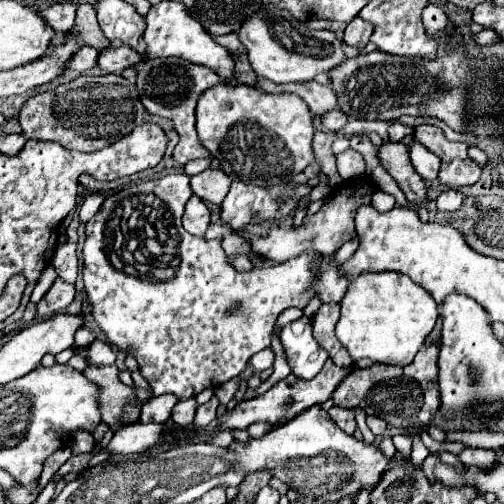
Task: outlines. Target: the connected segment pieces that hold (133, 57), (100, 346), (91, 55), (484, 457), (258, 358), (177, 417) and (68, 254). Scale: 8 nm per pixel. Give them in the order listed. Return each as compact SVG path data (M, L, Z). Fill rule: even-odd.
M120 46L120 48L104 48L104 52L100 52L98 56L98 66L106 72L122 72L128 66L136 66L142 62L142 56L128 46Z
M94 340L88 348L86 348L86 358L90 362L90 366L104 366L104 364L114 364L116 354L112 352L112 348L100 340Z
M80 48L80 52L76 52L76 56L72 56L72 60L68 60L66 70L76 70L76 72L90 70L96 66L96 56L98 56L96 48Z
M466 448L458 458L462 464L476 468L490 468L492 464L496 464L496 454L492 450L482 450L482 448Z
M264 348L260 354L252 356L250 358L250 364L256 368L256 370L266 370L266 368L272 368L274 364L274 350L272 348Z
M194 398L186 400L186 402L178 402L172 410L172 422L178 426L188 426L194 422L194 412L196 412L198 404Z
M64 244L56 250L52 264L56 266L58 278L62 278L68 284L76 282L78 276L78 256L76 256L76 244Z

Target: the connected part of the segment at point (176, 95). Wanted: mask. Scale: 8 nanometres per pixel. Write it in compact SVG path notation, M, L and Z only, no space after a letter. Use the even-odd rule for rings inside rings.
M156 58L156 60L148 60L140 66L138 78L136 78L136 88L140 92L140 102L144 104L144 108L150 114L156 116L164 116L170 118L176 126L176 132L180 134L180 142L174 148L174 162L184 166L188 160L196 160L196 158L210 158L210 152L204 148L204 144L200 144L200 138L196 136L196 100L202 96L204 90L216 86L220 82L220 78L210 70L210 68L200 68L192 62L186 62L182 58Z

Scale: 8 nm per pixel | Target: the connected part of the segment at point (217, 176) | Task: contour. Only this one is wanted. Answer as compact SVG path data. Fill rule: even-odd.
M208 168L200 174L194 174L190 186L192 186L192 192L198 198L202 198L206 204L218 206L218 204L222 204L224 196L228 194L230 176L220 168Z

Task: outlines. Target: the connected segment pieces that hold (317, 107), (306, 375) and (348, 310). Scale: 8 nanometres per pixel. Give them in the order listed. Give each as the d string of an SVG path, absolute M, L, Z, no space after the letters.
M258 78L258 86L264 92L272 92L272 94L280 94L280 92L290 92L300 96L310 112L314 116L324 116L324 112L332 112L338 108L338 100L336 100L336 92L328 86L322 86L318 82L304 82L304 84L276 84L270 82L266 78Z
M305 316L296 322L286 324L280 330L280 342L284 346L286 360L292 368L292 374L296 374L304 380L314 378L322 370L322 366L328 358L328 354L314 340L310 320Z
M362 272L356 276L340 302L336 336L350 352L352 360L370 358L372 362L408 366L438 318L432 294L400 272Z

